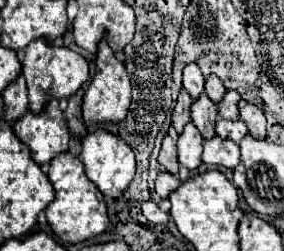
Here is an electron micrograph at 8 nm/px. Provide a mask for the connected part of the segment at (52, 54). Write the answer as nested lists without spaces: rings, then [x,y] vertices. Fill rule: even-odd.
[[[37,39],[25,49],[23,75],[27,79],[29,109],[31,113],[41,113],[49,99],[69,99],[75,95],[77,89],[81,89],[81,85],[89,79],[89,65],[79,53],[69,51],[67,47],[53,47],[45,43],[45,39]]]

